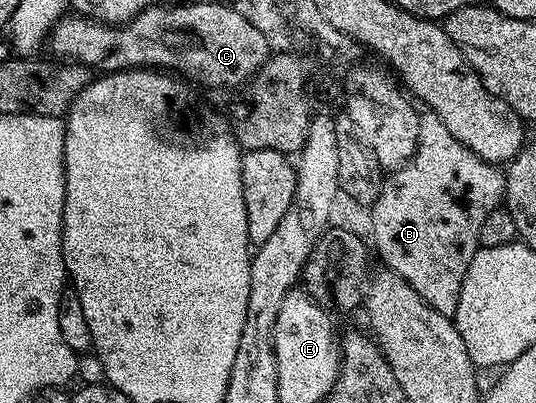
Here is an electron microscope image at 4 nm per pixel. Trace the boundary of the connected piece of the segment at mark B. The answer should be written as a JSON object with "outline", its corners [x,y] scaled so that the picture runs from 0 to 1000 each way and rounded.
{"outline":[[[795,275],[782,295],[778,370],[765,397],[735,417],[711,449],[707,491],[692,511],[696,526],[694,613],[711,633],[724,672],[744,680],[819,779],[843,789],[849,759],[856,759],[856,720],[864,710],[864,680],[879,660],[879,640],[894,613],[894,571],[901,541],[916,521],[937,514],[942,491],[942,427],[925,407],[894,392],[849,333],[826,313],[812,280]]]}

